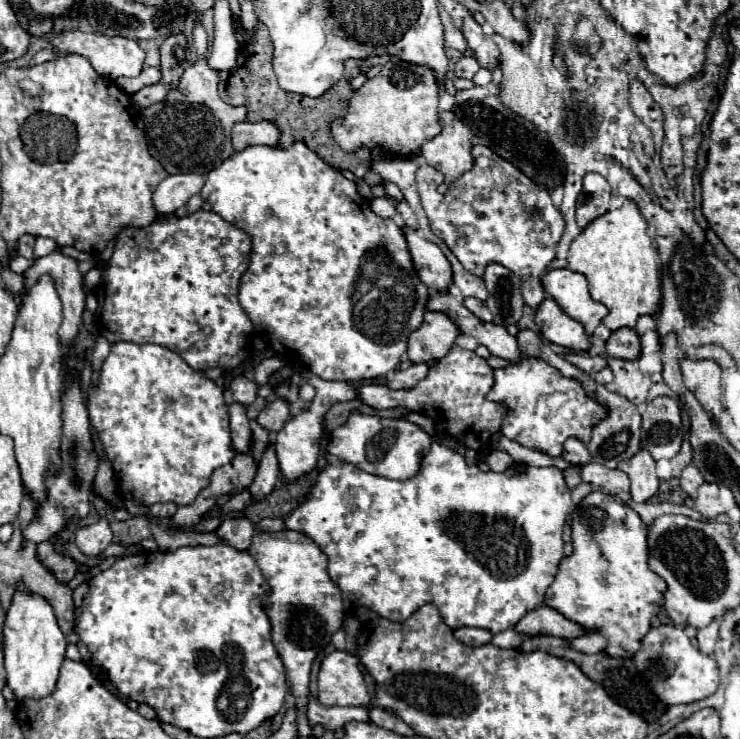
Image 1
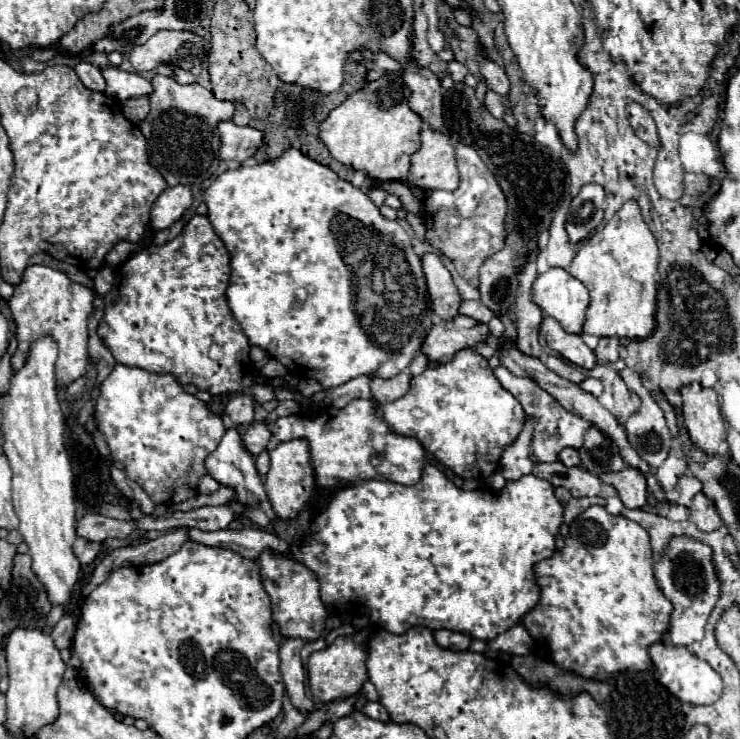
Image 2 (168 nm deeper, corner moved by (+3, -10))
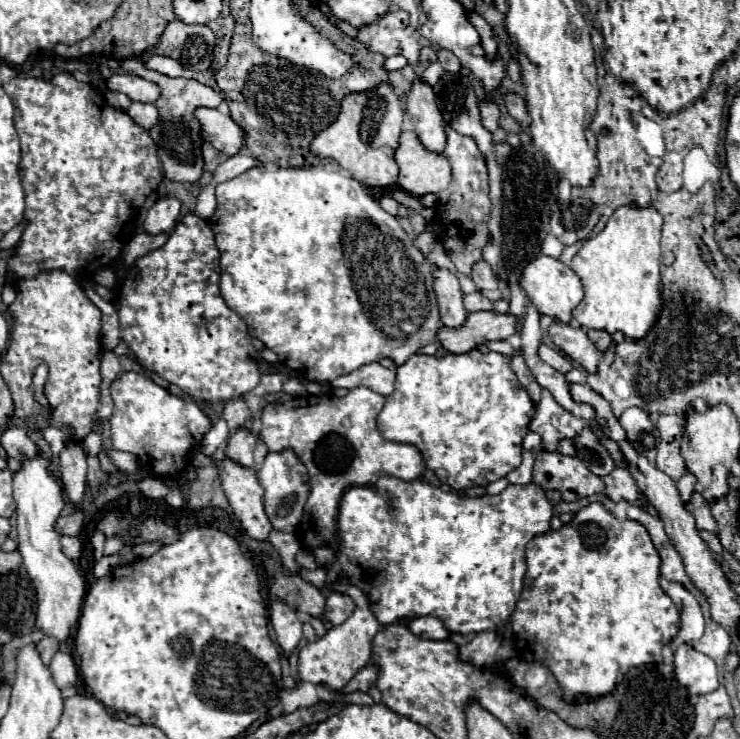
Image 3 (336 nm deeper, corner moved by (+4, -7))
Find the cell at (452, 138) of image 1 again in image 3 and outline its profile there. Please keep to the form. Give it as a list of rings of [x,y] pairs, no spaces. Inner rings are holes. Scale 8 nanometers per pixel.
[[[404,131],[394,153],[398,163],[398,187],[414,197],[440,193],[450,185],[450,161],[444,155],[426,151],[414,131]]]

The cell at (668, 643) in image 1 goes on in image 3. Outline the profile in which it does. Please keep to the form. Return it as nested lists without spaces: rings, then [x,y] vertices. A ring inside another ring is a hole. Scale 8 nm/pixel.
[[[680,645],[676,649],[676,653],[674,653],[674,671],[676,671],[676,679],[680,681],[680,685],[688,687],[688,693],[692,693],[692,695],[704,695],[704,693],[710,693],[718,687],[716,663],[708,655],[698,653],[690,645]]]

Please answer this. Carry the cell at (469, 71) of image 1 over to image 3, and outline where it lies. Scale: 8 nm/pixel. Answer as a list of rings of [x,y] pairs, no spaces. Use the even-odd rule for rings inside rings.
[[[440,49],[440,51],[438,51],[438,63],[440,63],[446,71],[450,71],[450,73],[458,73],[458,71],[460,71],[460,61],[458,61],[458,57],[456,57],[452,51],[448,51],[448,49]]]

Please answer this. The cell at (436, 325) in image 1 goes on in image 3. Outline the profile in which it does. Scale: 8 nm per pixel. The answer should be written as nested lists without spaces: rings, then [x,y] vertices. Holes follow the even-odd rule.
[[[478,311],[470,313],[460,329],[442,329],[438,341],[450,353],[468,353],[482,343],[508,339],[516,333],[518,317],[512,313]]]

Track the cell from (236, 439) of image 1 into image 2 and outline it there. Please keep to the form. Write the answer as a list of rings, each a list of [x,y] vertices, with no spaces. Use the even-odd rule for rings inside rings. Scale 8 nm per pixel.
[[[235,428],[225,432],[205,466],[209,468],[209,476],[235,490],[235,498],[241,504],[257,506],[265,498],[265,488],[261,484],[261,476],[257,474],[255,460],[245,450],[243,438]]]

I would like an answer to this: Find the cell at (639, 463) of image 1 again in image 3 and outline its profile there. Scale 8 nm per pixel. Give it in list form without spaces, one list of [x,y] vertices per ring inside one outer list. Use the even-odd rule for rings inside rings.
[[[616,467],[610,475],[602,477],[604,485],[606,485],[606,495],[618,503],[618,501],[636,501],[638,499],[638,485],[634,481],[634,477],[630,475],[628,469],[624,467]]]

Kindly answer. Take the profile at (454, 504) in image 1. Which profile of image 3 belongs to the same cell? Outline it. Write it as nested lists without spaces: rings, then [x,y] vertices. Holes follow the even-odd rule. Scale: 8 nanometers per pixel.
[[[382,477],[376,485],[372,487],[350,487],[342,501],[340,501],[340,511],[338,511],[338,553],[336,553],[336,561],[332,565],[332,571],[328,571],[328,581],[344,581],[344,583],[352,583],[362,587],[362,591],[368,595],[372,613],[376,615],[376,619],[382,625],[392,625],[392,623],[400,623],[404,619],[412,619],[412,617],[424,617],[424,615],[432,615],[436,619],[440,619],[446,629],[454,631],[454,633],[480,633],[480,631],[496,631],[500,629],[500,625],[504,625],[504,621],[510,619],[516,601],[520,599],[522,593],[522,579],[526,573],[526,561],[524,561],[524,547],[526,543],[538,535],[538,533],[546,533],[550,529],[550,519],[554,515],[554,507],[552,503],[546,499],[544,489],[540,489],[538,485],[508,485],[500,495],[494,497],[458,497],[452,491],[442,491],[438,487],[432,487],[430,483],[422,481],[422,479],[414,479],[410,483],[396,479],[396,477]]]

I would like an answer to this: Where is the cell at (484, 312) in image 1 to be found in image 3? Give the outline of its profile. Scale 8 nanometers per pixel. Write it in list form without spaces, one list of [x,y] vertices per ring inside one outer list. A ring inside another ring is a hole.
[[[474,291],[470,295],[464,295],[464,307],[468,313],[474,313],[474,311],[492,311],[492,301],[486,299],[482,293]]]

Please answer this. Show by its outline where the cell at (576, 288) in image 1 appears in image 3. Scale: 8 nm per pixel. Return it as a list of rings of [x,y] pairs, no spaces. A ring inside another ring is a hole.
[[[546,255],[534,259],[532,263],[528,263],[524,267],[524,271],[520,275],[520,287],[526,291],[528,299],[542,315],[550,315],[556,321],[564,321],[564,323],[570,321],[574,307],[584,297],[584,289],[582,289],[580,279],[576,277],[576,273],[572,273],[572,269],[566,267],[560,259],[546,257]]]

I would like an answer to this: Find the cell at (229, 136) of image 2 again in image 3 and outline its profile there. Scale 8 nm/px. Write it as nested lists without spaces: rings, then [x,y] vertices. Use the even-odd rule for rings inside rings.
[[[196,107],[194,115],[200,121],[204,135],[210,139],[210,143],[218,151],[226,153],[228,157],[240,151],[242,141],[244,141],[244,131],[228,115],[220,113],[218,109],[210,109],[210,107]]]

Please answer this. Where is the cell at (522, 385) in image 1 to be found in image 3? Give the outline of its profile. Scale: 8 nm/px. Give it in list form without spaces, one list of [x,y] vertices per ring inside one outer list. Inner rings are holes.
[[[542,389],[542,399],[536,405],[536,415],[530,421],[530,431],[542,437],[544,449],[556,451],[560,439],[574,439],[586,425],[588,423],[584,419],[574,417],[570,411],[560,407],[550,391]]]

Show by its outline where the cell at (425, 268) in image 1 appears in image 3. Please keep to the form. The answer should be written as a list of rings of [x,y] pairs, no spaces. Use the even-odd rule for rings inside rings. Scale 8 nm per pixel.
[[[436,269],[434,271],[434,291],[438,297],[442,323],[448,329],[458,329],[460,325],[464,325],[468,311],[462,305],[464,293],[454,273],[450,273],[448,269]]]

